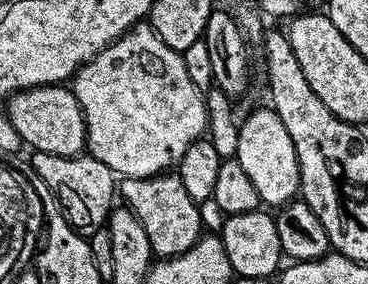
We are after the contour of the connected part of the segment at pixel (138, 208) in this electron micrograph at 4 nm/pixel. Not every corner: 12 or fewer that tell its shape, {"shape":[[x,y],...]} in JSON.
{"shape":[[177,173],[122,178],[120,198],[159,259],[203,237]]}

